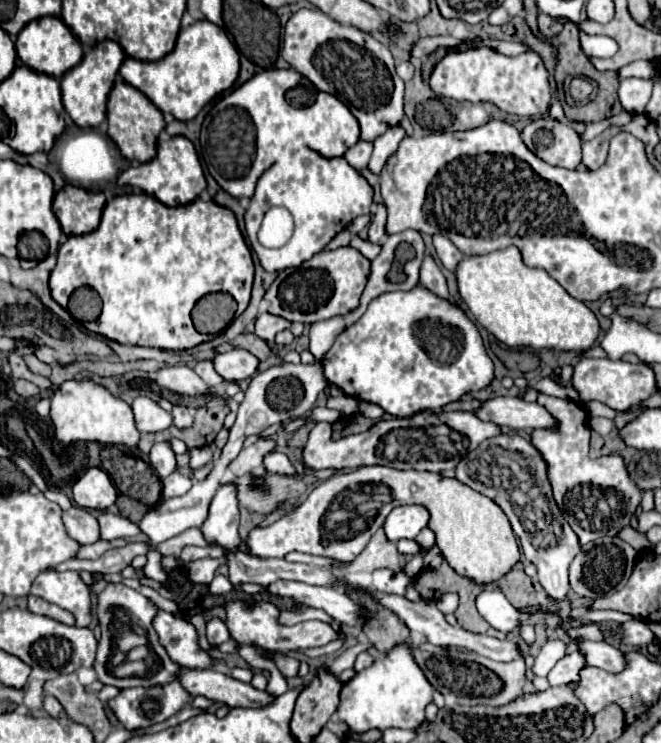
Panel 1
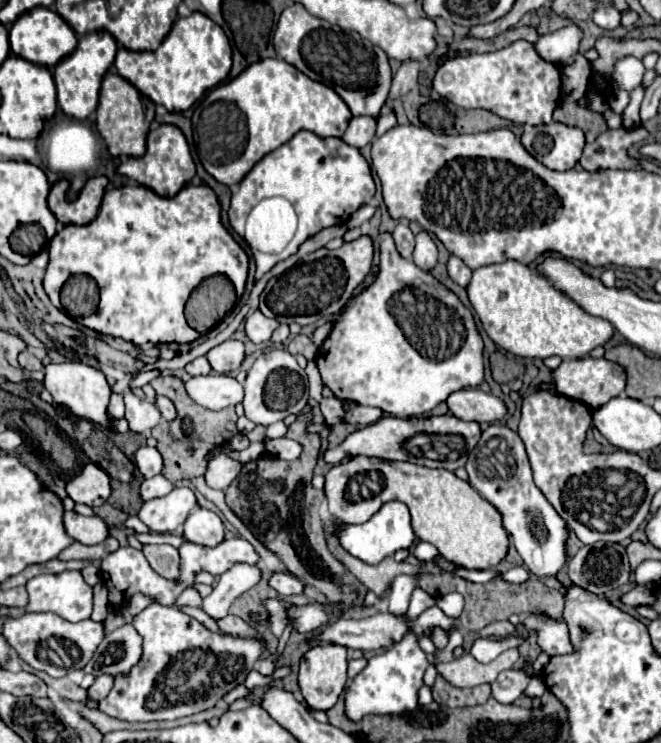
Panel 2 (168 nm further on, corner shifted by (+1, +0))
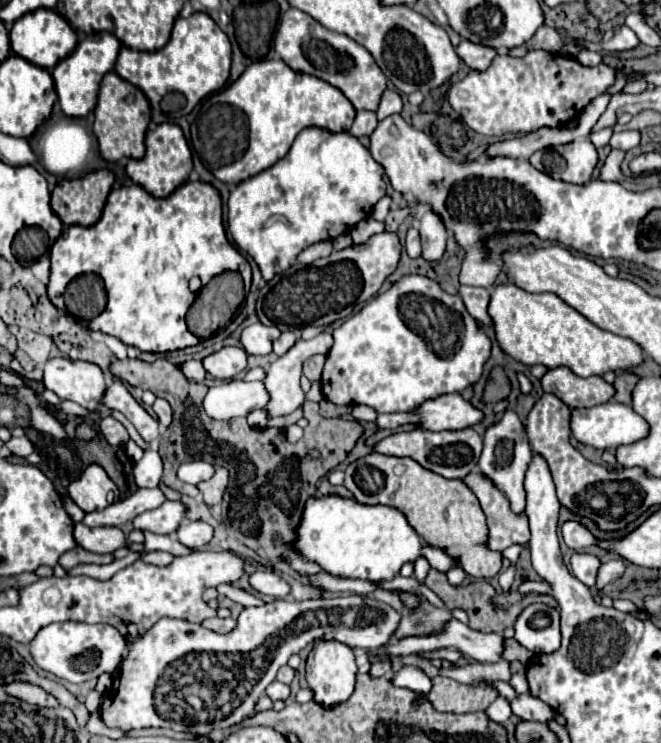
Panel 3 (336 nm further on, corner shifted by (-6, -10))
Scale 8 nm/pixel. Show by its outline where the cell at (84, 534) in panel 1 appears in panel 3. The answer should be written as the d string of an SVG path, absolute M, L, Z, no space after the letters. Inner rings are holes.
M83 523L75 525L75 541L91 553L113 553L127 547L127 539L117 527L87 527Z

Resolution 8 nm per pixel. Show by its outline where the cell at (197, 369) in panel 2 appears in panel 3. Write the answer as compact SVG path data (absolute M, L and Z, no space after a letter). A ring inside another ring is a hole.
M189 359L189 361L179 363L179 369L181 369L181 373L183 373L187 379L191 379L191 381L201 383L201 381L205 379L203 365L201 365L201 361L197 361L197 359Z

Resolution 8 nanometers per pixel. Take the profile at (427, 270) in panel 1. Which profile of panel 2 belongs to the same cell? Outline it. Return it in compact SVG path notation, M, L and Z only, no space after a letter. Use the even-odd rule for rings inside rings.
M426 231L418 233L418 235L416 235L414 259L412 259L412 261L414 261L422 271L430 273L430 271L436 267L436 259L438 259L438 249L436 249L434 241L430 239L430 235L428 235Z

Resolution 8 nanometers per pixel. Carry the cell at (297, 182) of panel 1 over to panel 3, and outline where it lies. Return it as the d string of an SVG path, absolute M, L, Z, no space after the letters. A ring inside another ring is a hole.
M307 127L295 137L289 153L279 163L281 165L273 165L261 171L259 175L235 185L227 203L229 233L237 243L237 247L255 259L265 279L273 279L277 273L285 271L291 265L291 259L295 259L305 247L317 241L333 241L341 233L349 233L351 227L355 227L355 223L371 215L373 205L385 195L385 187L387 187L383 181L383 173L385 173L383 167L371 157L367 147L363 147L361 141L351 133L331 133L327 129ZM269 215L281 215L289 221L289 225L285 225L285 229L269 231L265 229Z

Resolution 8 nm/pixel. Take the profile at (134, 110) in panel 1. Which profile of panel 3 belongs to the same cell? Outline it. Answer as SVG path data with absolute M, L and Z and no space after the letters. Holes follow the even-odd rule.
M109 71L101 81L99 97L93 113L95 113L93 133L99 143L99 153L105 161L119 161L123 157L127 159L143 157L145 131L151 119L151 109L149 109L147 97L143 95L143 91L139 91L139 87L127 83L115 71Z

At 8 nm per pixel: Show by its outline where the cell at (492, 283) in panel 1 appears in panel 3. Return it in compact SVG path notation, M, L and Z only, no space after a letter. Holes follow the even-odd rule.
M513 283L499 285L491 293L489 315L495 323L495 335L497 335L501 349L525 365L541 363L547 369L565 365L579 377L591 377L591 375L605 375L607 371L629 371L631 367L637 367L643 361L643 349L635 341L597 327L587 317L583 317L579 311L569 307L563 299L559 299L555 293L535 295L535 293L527 293L515 287Z

